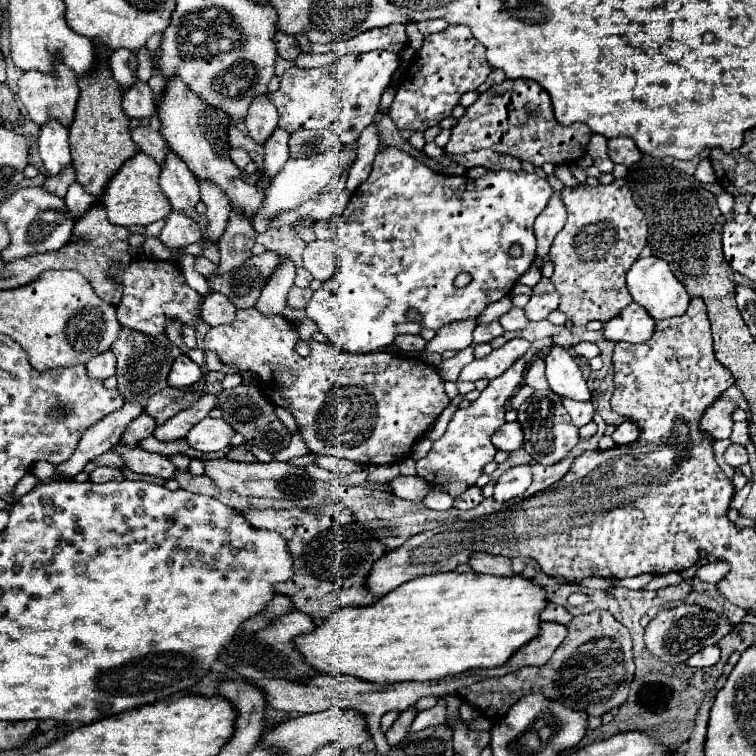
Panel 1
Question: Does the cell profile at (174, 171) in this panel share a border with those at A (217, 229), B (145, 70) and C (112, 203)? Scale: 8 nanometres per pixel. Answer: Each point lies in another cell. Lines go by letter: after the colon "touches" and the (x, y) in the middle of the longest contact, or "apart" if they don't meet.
A: touches (199, 190)
B: apart
C: touches (162, 189)

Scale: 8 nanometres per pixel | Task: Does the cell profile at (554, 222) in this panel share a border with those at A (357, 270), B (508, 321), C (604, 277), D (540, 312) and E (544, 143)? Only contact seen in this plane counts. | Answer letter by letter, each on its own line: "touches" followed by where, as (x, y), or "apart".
A: touches (534, 221)
B: apart
C: touches (564, 223)
D: apart
E: apart

